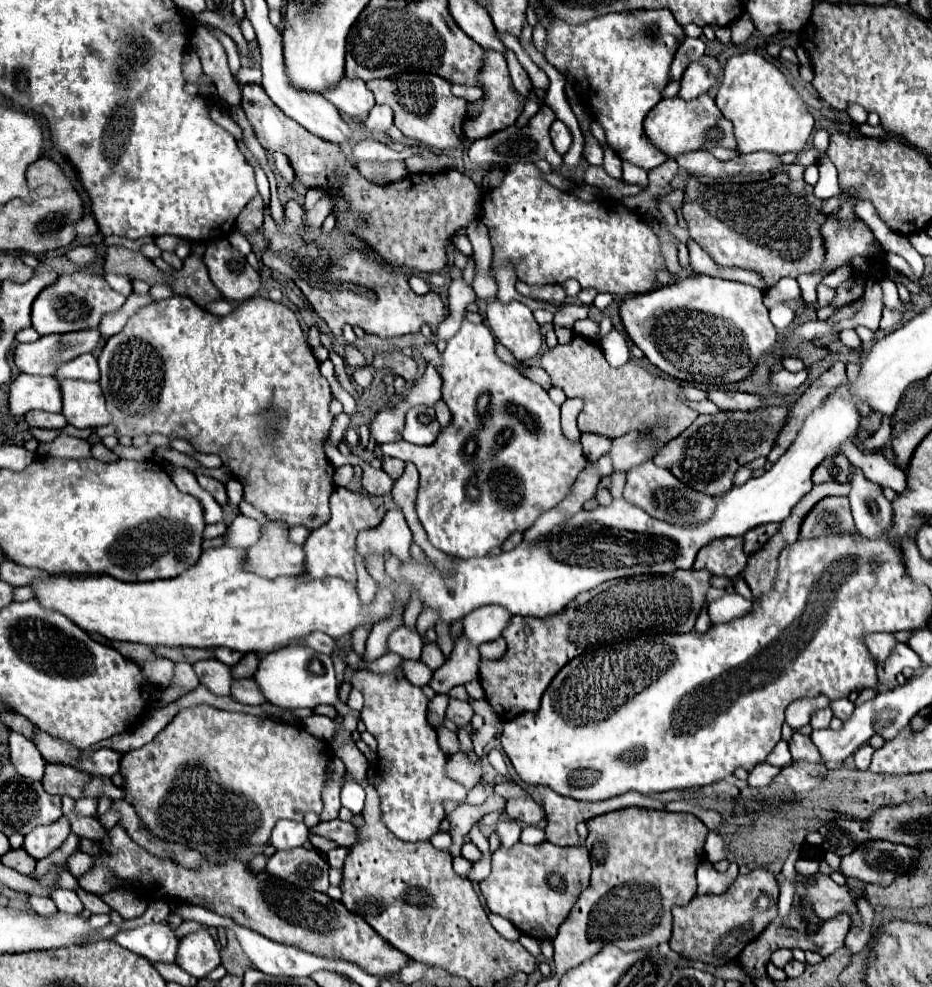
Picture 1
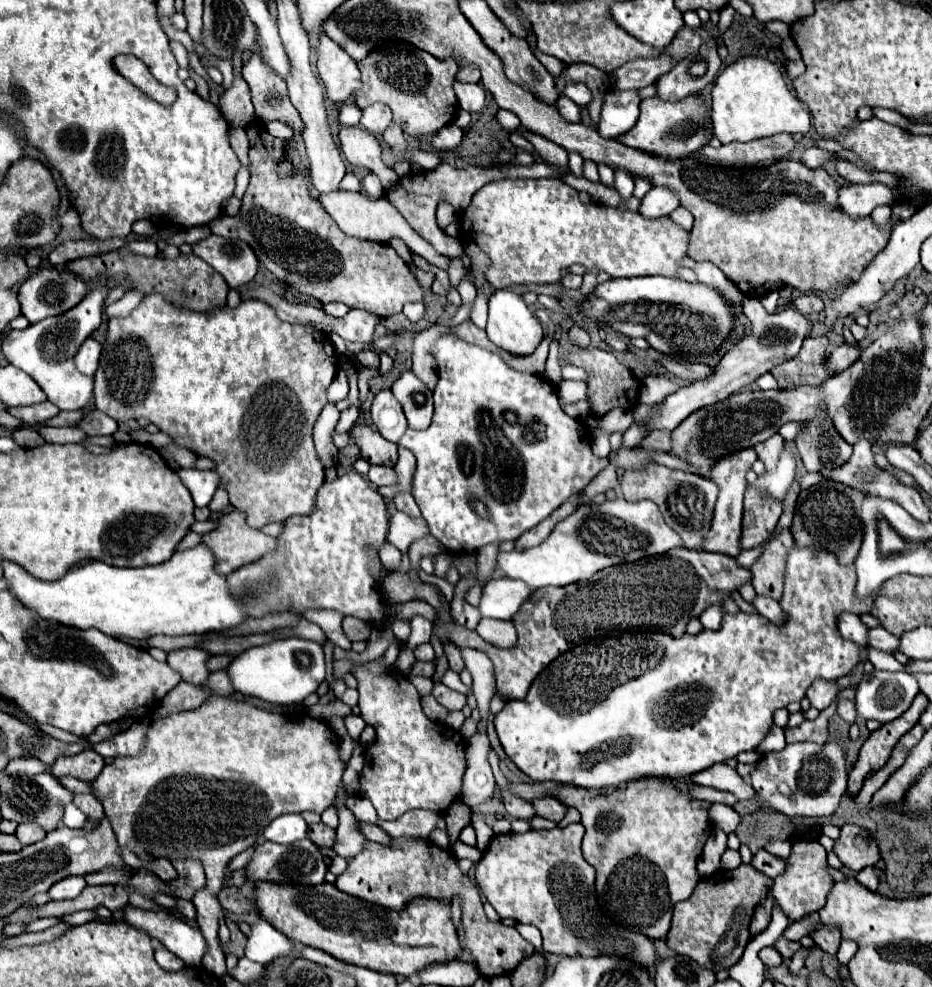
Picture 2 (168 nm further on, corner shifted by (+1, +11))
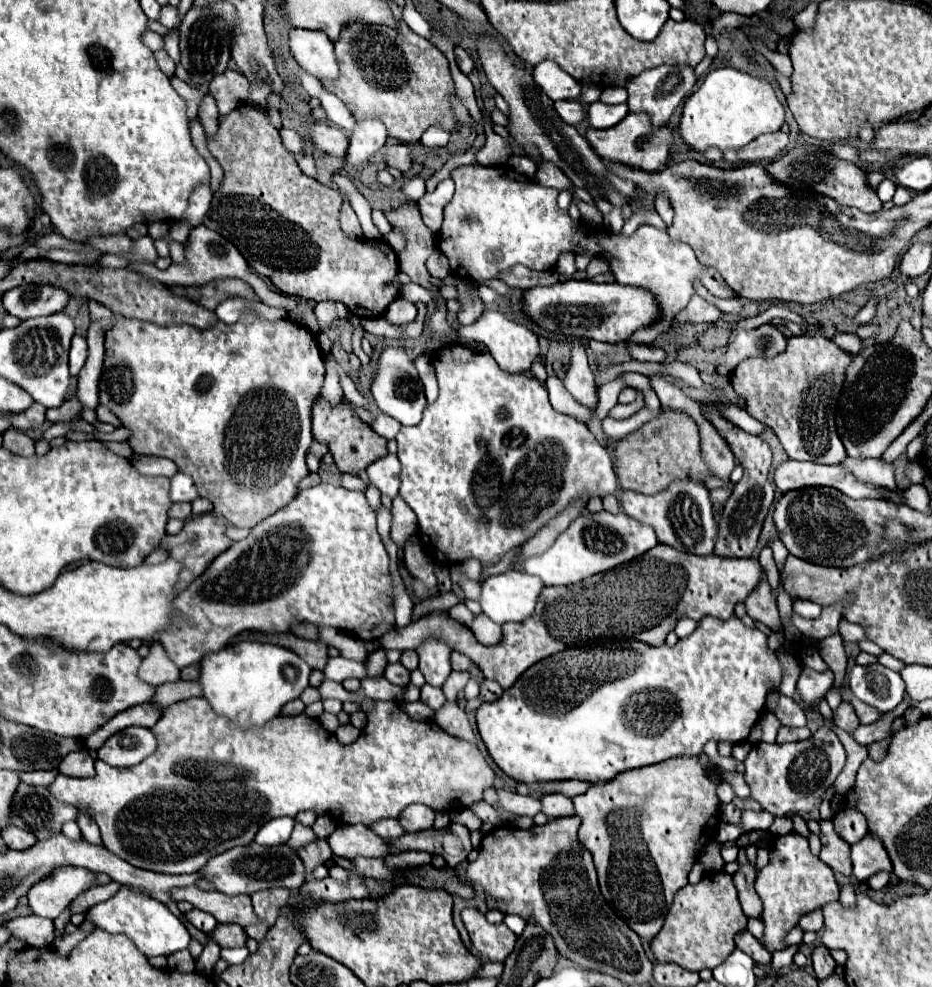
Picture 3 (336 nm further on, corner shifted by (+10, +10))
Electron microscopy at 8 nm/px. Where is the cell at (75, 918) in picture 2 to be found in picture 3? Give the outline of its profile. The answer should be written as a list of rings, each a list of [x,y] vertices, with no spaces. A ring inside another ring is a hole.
[[[37,915],[17,917],[1,927],[5,927],[13,937],[25,941],[29,947],[49,947],[53,943],[53,921]]]

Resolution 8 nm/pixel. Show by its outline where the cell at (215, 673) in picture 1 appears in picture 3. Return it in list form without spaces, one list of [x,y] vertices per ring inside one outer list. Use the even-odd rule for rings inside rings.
[[[149,643],[149,655],[143,657],[139,665],[139,679],[149,685],[179,681],[179,669],[171,663],[161,643]]]

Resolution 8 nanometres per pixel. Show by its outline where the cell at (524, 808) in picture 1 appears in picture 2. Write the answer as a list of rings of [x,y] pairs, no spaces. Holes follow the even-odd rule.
[[[544,796],[544,798],[536,798],[530,802],[536,816],[542,816],[542,818],[550,818],[554,822],[560,822],[566,814],[566,806],[560,804],[556,798],[552,796]]]

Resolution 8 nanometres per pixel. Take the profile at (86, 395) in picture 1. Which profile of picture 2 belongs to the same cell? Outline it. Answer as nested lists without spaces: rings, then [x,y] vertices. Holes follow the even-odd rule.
[[[106,282],[104,288],[94,288],[88,298],[84,298],[72,310],[46,318],[38,324],[30,324],[26,330],[10,330],[10,334],[2,340],[2,352],[6,360],[20,370],[28,372],[40,388],[44,388],[48,400],[56,404],[60,410],[82,410],[92,400],[94,378],[84,376],[74,366],[74,354],[80,346],[102,322],[102,306],[106,296],[116,288],[116,284]],[[56,344],[72,344],[72,348],[64,348],[64,352],[56,352]]]

